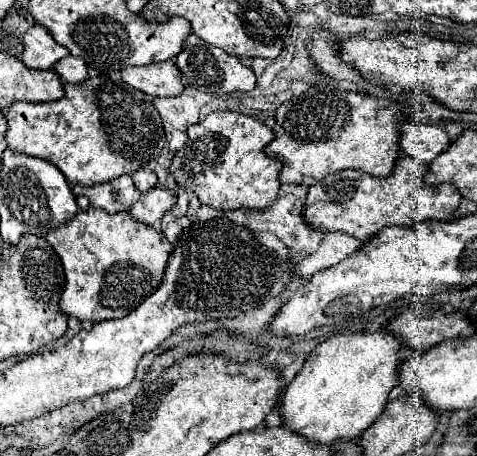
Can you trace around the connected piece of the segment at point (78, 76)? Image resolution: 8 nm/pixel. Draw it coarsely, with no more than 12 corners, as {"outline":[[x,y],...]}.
{"outline":[[73,55],[57,61],[53,69],[65,83],[89,77],[83,59]]}

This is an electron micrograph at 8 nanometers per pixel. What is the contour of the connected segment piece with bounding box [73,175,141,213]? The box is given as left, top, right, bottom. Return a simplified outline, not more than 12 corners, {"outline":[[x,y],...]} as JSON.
{"outline":[[131,175],[93,185],[75,185],[107,213],[129,211],[141,193]]}

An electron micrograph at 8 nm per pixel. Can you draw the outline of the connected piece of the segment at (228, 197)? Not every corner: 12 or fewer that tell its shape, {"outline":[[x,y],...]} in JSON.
{"outline":[[215,111],[169,173],[215,211],[265,209],[281,163],[259,119]]}

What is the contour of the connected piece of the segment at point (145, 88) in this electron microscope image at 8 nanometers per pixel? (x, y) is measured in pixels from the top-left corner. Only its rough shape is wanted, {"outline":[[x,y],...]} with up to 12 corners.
{"outline":[[173,61],[125,67],[123,81],[153,97],[183,91]]}

